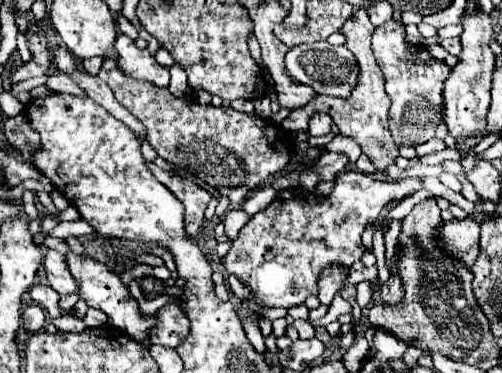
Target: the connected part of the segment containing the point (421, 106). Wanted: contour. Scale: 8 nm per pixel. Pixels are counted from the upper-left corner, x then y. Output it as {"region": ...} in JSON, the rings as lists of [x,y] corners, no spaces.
{"region":[[[395,20],[387,22],[387,26],[375,28],[373,52],[385,78],[385,92],[391,98],[389,130],[395,144],[419,146],[431,140],[435,136],[437,122],[443,120],[443,82],[451,68],[441,60],[433,60],[419,46],[407,44],[405,30]]]}

